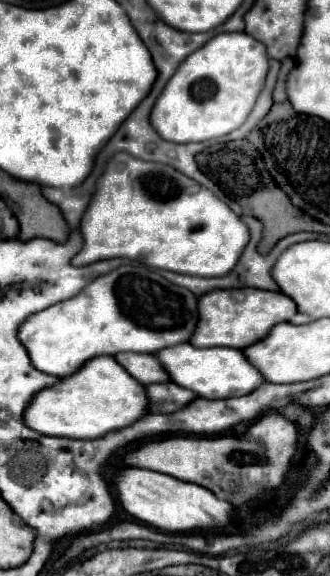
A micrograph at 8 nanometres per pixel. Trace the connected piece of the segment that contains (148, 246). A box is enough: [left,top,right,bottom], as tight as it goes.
[73,153,249,277]

